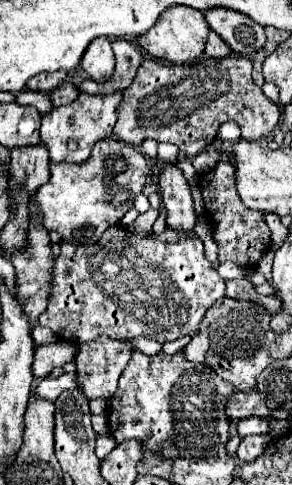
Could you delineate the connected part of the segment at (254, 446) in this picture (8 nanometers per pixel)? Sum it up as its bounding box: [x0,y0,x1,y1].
[237,434,271,462]

